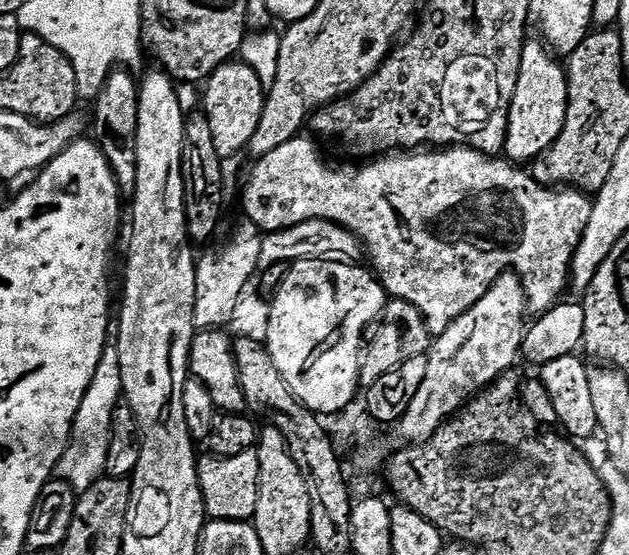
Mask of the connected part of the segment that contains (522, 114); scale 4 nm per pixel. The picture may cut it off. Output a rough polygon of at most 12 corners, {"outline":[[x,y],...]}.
{"outline":[[520,66],[507,161],[530,164],[562,132],[568,75]]}

